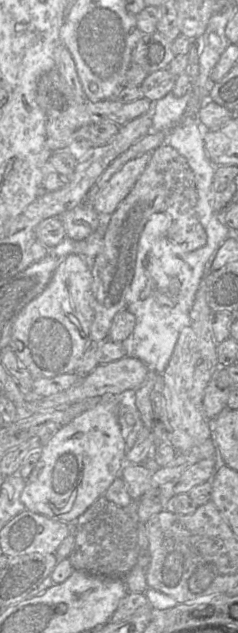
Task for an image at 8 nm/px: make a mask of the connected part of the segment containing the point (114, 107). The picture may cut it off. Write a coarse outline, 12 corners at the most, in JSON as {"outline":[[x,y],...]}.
{"outline":[[56,67],[38,78],[47,145],[67,149],[82,126],[122,126],[148,113],[147,98],[75,97]]}

